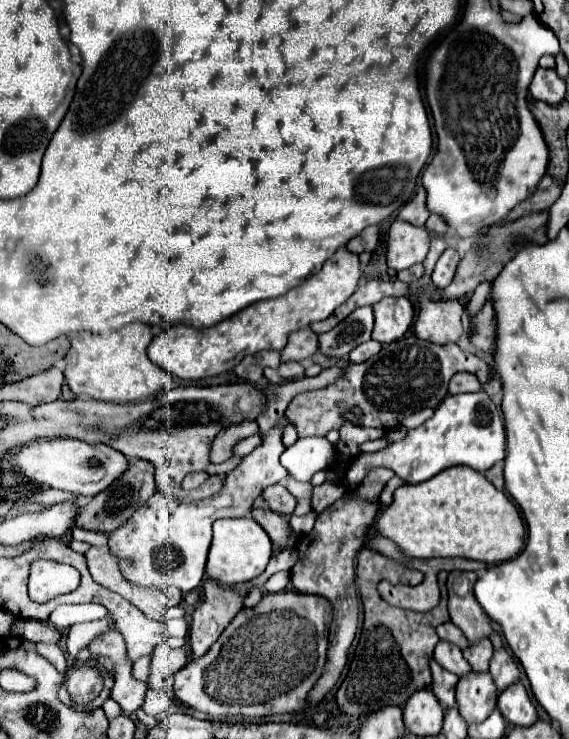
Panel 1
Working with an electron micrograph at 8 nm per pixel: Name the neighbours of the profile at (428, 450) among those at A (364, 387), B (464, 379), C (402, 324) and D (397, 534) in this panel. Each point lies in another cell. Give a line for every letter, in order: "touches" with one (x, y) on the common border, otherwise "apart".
A: touches (442, 401)
B: touches (465, 392)
C: apart
D: touches (444, 469)

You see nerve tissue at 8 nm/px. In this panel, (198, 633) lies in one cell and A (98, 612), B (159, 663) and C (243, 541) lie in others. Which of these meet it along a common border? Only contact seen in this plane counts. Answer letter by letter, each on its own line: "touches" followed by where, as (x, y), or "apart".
A: apart
B: touches (191, 648)
C: touches (218, 583)

